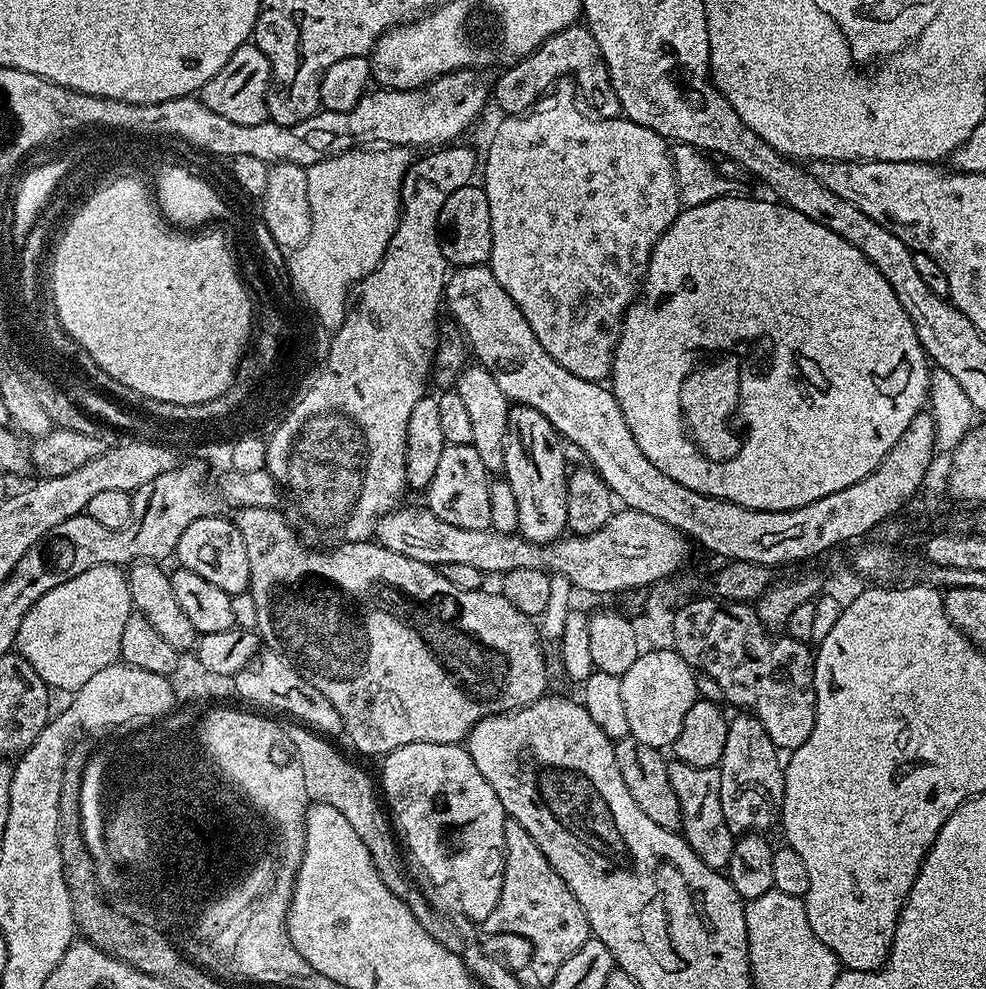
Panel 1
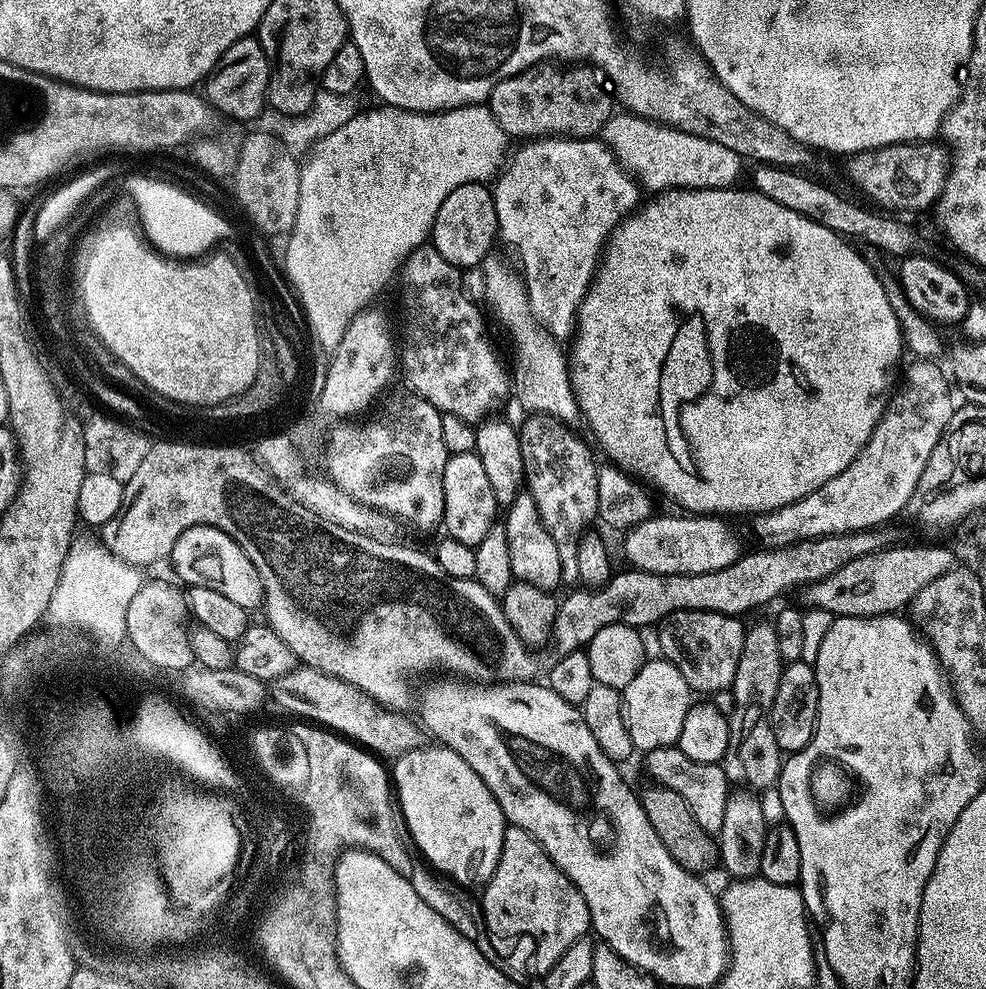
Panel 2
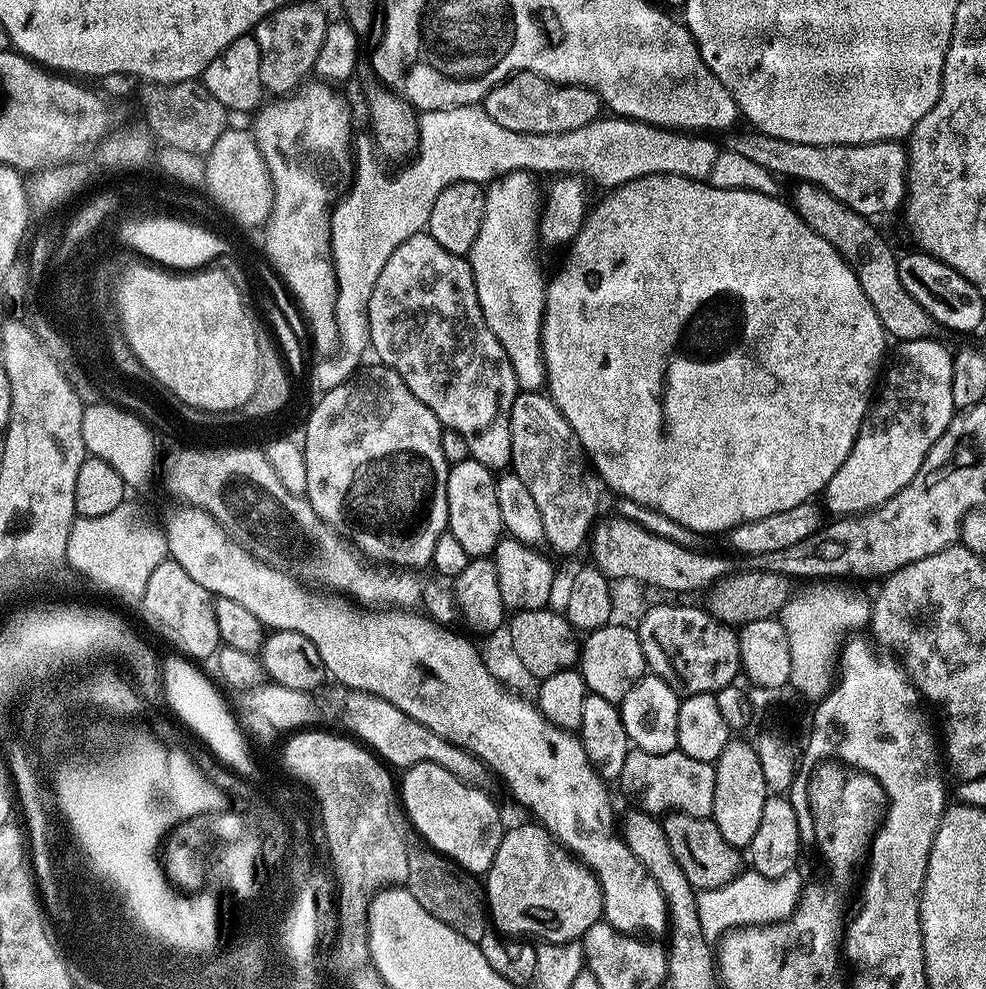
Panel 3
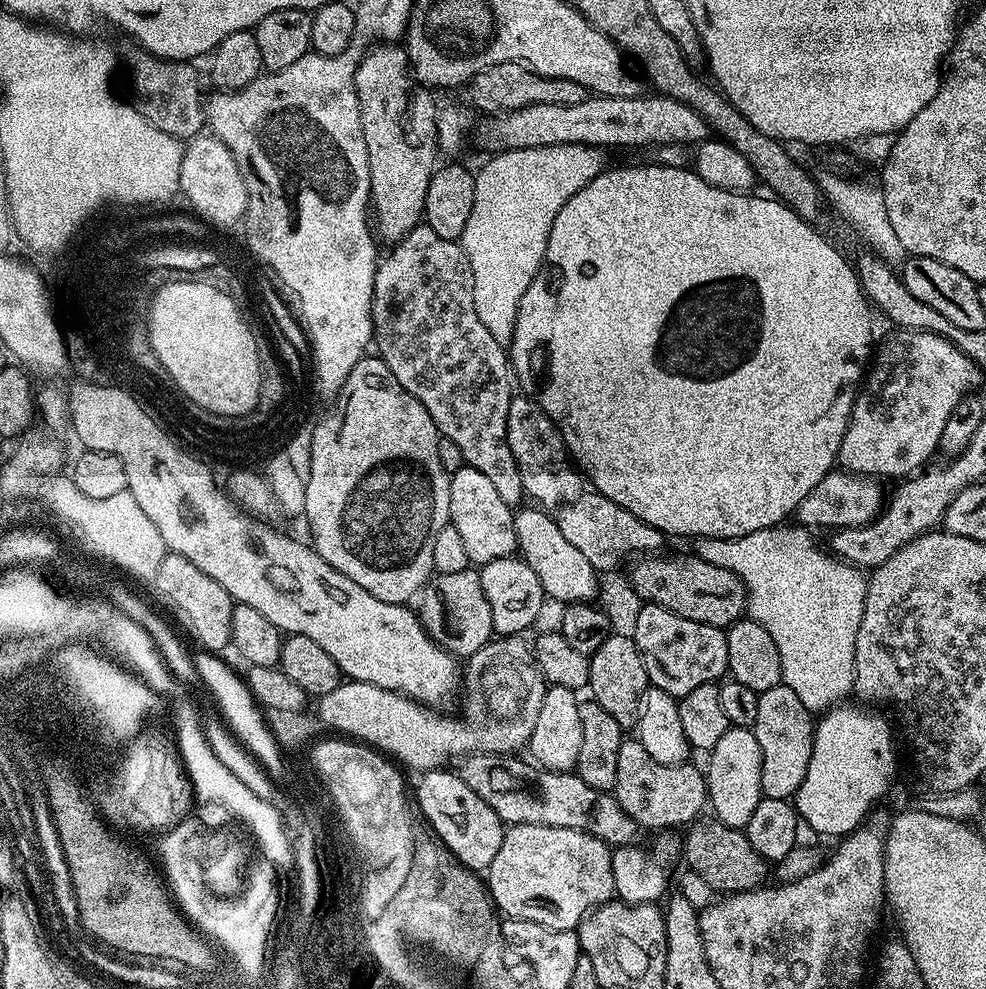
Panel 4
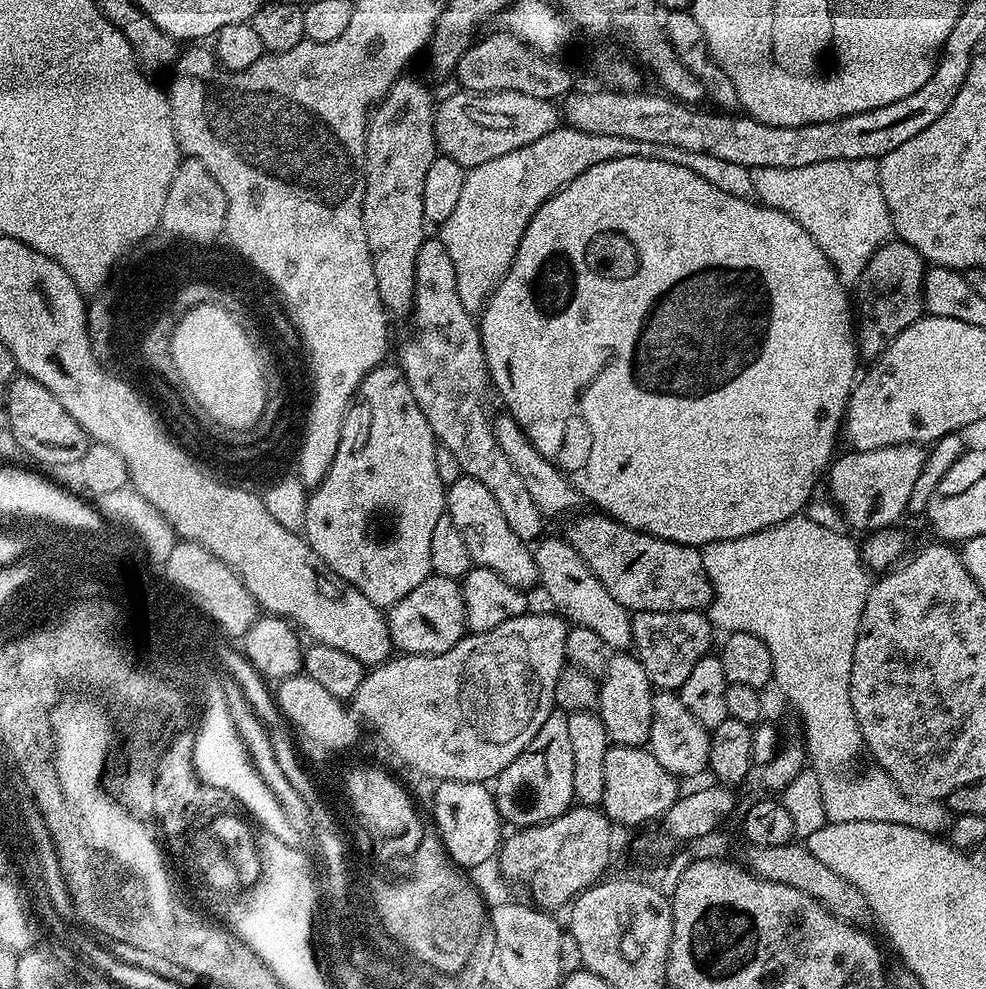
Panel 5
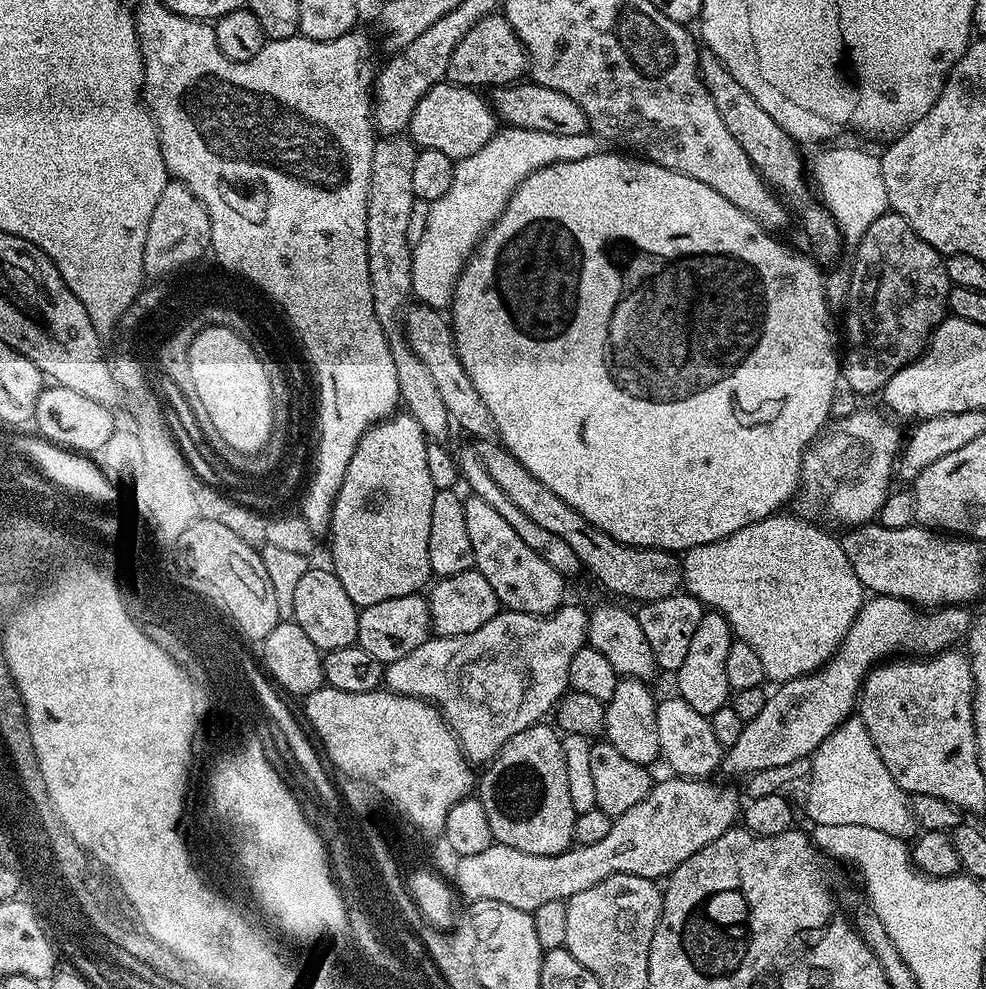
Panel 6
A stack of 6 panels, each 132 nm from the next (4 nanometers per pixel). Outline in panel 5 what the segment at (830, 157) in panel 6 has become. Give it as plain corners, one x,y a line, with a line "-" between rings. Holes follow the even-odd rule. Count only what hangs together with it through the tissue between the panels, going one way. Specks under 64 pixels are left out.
834,159
797,169
750,169
755,197
768,208
793,216
808,234
808,224
892,224
882,197
879,163
870,159

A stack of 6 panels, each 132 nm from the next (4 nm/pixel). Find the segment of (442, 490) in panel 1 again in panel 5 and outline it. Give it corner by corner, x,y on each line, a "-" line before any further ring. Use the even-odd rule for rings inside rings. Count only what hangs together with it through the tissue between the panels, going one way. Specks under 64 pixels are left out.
460,475
458,482
447,485
446,488
446,514
458,526
462,534
462,542
466,542
466,550
470,550
473,565
478,568
489,568
498,574
498,578
506,578
510,586
521,590
536,588
538,577
536,575
536,557
533,549
506,523
505,516
498,502
494,502
494,494
486,490
478,478

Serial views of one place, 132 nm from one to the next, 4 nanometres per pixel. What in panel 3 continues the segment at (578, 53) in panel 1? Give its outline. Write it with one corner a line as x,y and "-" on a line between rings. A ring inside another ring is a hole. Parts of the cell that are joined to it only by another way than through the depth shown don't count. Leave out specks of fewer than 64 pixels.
513,72
500,84
495,84
482,101
482,107
498,126
518,130
522,134
558,134
578,130
601,119
600,96
580,84
555,84
533,72

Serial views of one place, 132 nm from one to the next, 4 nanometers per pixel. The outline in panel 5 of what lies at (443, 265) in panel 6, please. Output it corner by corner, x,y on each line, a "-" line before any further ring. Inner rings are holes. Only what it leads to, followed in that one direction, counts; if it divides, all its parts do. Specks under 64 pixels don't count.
567,126
555,128
528,146
515,148
510,154
502,154
502,158
490,158
490,162
482,162
482,166
467,169
462,194
450,218
439,225
438,239
446,246
450,262
454,262
458,298
468,312
479,313
488,295
508,273
518,242
537,210
555,192
578,178
578,174
590,170
590,166
598,166
598,162
610,162
614,158
650,158
686,166
732,197
747,199
753,195
750,169
738,163
662,142
638,142
634,138
614,138
614,134
586,134

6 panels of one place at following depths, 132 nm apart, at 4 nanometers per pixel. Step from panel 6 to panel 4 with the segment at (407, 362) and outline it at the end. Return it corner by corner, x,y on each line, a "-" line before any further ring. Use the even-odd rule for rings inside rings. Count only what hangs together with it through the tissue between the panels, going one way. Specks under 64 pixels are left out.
380,42
369,47
356,67
356,97
360,103
362,134
366,138
366,154
370,166
370,208
374,213
374,232
379,239
381,236
388,246
398,243
421,223
426,190
430,186
432,173
438,167
438,107
436,108
431,95
433,96
433,93
412,75
408,53
399,43

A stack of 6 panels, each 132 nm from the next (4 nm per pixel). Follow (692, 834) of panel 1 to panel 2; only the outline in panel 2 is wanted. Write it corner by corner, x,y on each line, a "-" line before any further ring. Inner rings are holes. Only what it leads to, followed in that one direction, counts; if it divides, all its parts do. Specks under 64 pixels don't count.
679,746
656,748
647,753
646,760
651,779
682,794
682,798
686,798
686,806
690,806
690,814
694,814
694,822
709,834
719,834
722,818
726,818
726,802
730,798
730,785
723,763
694,762
694,758
686,758
686,754
682,754

